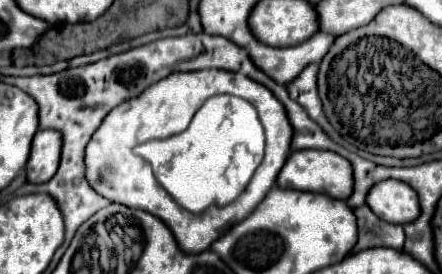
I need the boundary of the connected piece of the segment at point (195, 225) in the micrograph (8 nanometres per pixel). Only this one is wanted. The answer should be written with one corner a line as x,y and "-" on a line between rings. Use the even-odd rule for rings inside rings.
198,70
198,72
180,72
172,74
150,88
146,88
140,96
124,102
122,106
116,106
102,122
102,126
96,130
92,140
86,146
86,178
90,186
102,194
104,198
112,202
126,204
130,208
140,208
156,218
160,218
176,236
180,248
188,254
198,254
210,248
210,244
220,238
230,226
244,220
268,194
268,190
276,184
276,178
280,170
284,168
288,156
292,154
292,124
288,120
286,108
282,102
260,82
254,82
248,76
242,76
240,72
224,72
224,70
-
216,94
232,94
248,100
260,116
260,122
266,130
266,156
262,164
258,166
256,174
252,176
252,182
244,188
244,194
236,198
236,202
230,202
228,206
212,206
212,210
206,210
204,214
192,214
184,210
154,178
152,168
148,162
144,162
138,154
134,154
134,146
148,142
156,136
174,136
178,132
184,132
192,120
192,116
198,112
198,108

